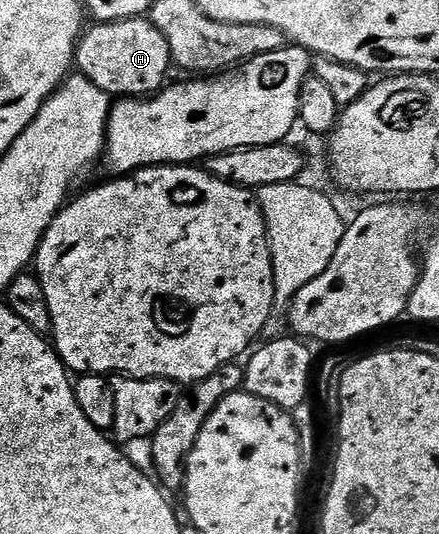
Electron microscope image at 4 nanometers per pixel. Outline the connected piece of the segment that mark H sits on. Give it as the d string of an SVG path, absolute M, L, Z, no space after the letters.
M149 17L90 26L77 42L76 70L110 97L148 97L162 90L172 63L167 41Z

